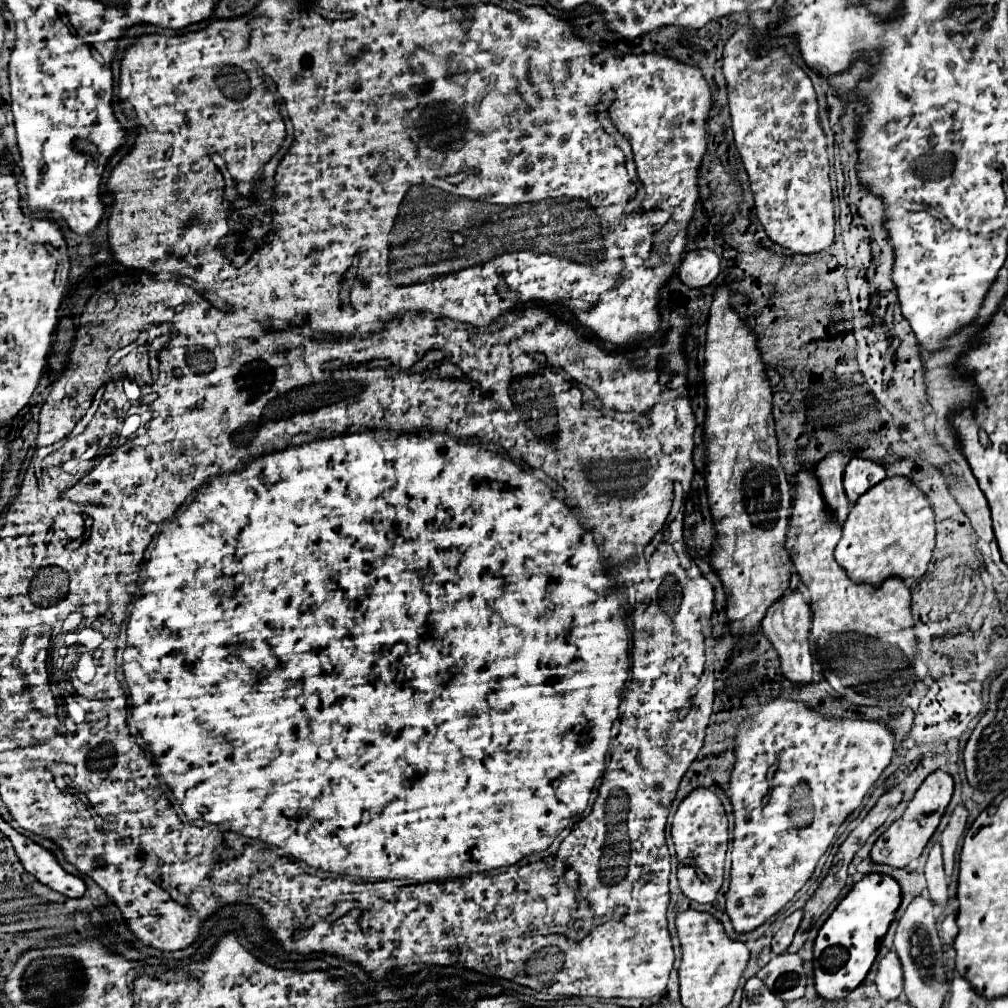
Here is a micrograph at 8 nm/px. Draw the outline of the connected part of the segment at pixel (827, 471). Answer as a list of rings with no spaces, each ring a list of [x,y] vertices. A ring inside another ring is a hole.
[[[831,452],[817,466],[817,480],[821,480],[821,494],[825,496],[825,502],[829,502],[829,508],[833,508],[839,524],[847,520],[847,514],[851,510],[851,502],[847,500],[843,490],[843,470],[847,462],[849,462],[847,456]]]

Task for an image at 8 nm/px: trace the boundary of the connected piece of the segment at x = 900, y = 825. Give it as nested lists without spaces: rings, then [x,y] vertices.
[[[937,770],[937,772],[929,774],[927,780],[915,792],[915,798],[909,802],[903,816],[897,822],[893,822],[879,836],[879,840],[875,842],[875,846],[871,850],[871,860],[879,862],[879,864],[901,868],[901,866],[907,866],[911,860],[919,858],[923,848],[927,846],[929,838],[937,830],[937,826],[941,822],[941,816],[945,814],[945,808],[951,802],[951,796],[953,796],[953,778],[951,778],[951,774],[947,774],[943,770]]]

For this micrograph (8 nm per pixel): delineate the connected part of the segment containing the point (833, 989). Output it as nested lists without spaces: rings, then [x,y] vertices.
[[[885,874],[863,876],[851,892],[839,902],[827,922],[821,926],[815,940],[815,988],[825,1000],[845,998],[855,990],[871,970],[877,956],[877,946],[887,934],[889,924],[901,904],[901,886],[895,878]]]

